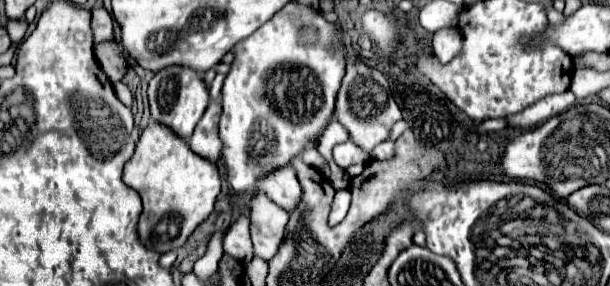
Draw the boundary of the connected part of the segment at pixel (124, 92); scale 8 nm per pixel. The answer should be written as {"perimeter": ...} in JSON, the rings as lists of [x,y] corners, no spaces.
{"perimeter":[[[118,81],[118,83],[114,83],[114,93],[118,95],[118,99],[126,105],[126,107],[132,107],[132,103],[134,103],[134,97],[132,97],[132,93],[130,93],[130,89],[122,83],[122,81]]]}

